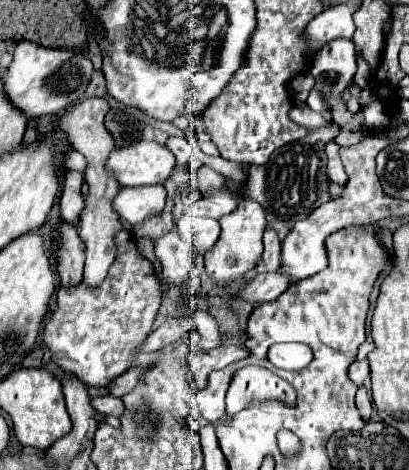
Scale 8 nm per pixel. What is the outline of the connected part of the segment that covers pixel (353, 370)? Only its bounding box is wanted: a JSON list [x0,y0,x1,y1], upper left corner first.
[348,360,370,386]

